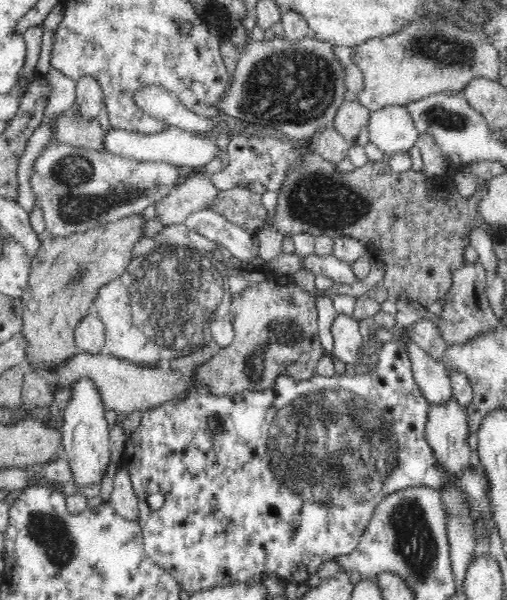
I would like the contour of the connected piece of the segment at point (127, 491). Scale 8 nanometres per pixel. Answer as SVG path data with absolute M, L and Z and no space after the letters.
M122 464L117 466L109 504L122 518L137 521L139 500L134 492L130 476L128 476L128 467Z

